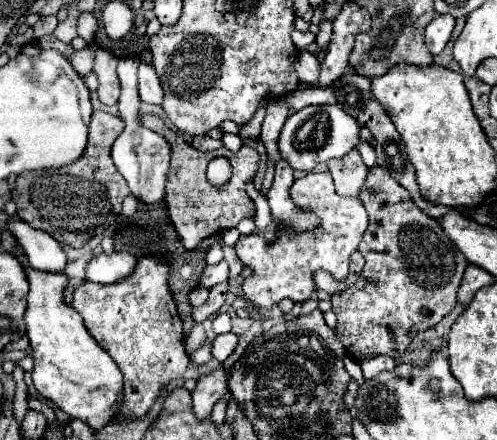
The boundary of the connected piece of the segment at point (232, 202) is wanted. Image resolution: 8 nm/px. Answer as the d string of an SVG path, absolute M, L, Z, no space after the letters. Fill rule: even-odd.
M142 115L142 123L146 127L150 127L152 131L164 135L170 141L172 171L170 171L170 177L168 177L168 183L166 183L166 207L168 207L172 223L174 223L174 227L176 227L186 249L194 249L202 239L206 239L206 237L210 237L218 231L232 229L232 227L238 225L240 219L254 215L256 207L254 207L252 199L246 195L244 185L258 171L260 157L258 157L256 149L242 145L238 153L232 153L226 147L222 147L214 153L202 153L202 151L194 149L188 141L184 141L180 135L168 133L168 127L164 125L162 119L158 119L154 115ZM212 157L228 157L230 163L232 163L234 173L232 173L230 183L222 189L222 193L206 193L206 175L204 173L206 173L206 165Z

